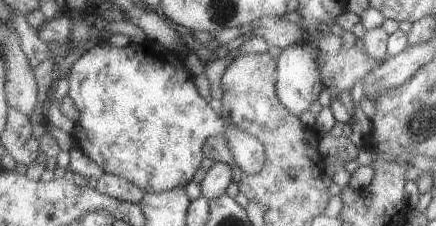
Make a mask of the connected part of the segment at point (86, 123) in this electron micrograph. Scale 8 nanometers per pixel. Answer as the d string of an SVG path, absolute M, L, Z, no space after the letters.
M148 40L142 44L131 41L121 48L103 41L84 51L70 69L68 94L81 112L71 134L73 146L81 149L106 173L124 178L146 193L169 192L181 186L186 188L199 170L205 144L213 135L223 135L232 143L240 143L241 170L247 174L259 174L267 160L265 144L255 134L233 124L211 108L209 99L201 95L200 87L195 86L195 78L182 58L177 51L167 49L160 42Z

